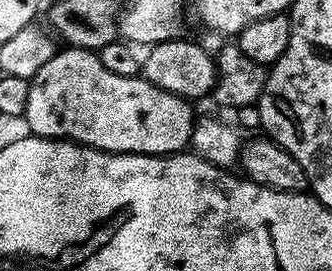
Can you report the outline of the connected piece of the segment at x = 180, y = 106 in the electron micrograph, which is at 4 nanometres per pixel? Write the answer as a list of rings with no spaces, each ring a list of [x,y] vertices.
[[[64,47],[62,50],[56,51],[55,56],[49,58],[49,62],[45,62],[45,66],[41,66],[41,70],[37,70],[37,74],[32,76],[30,81],[29,106],[27,107],[25,123],[31,127],[28,129],[36,136],[49,136],[52,140],[73,140],[76,144],[87,144],[90,148],[96,148],[102,152],[145,154],[146,156],[170,156],[184,151],[191,143],[191,135],[194,134],[197,121],[197,113],[195,114],[194,110],[191,109],[194,108],[192,101],[185,99],[184,96],[173,94],[169,90],[161,90],[157,86],[153,86],[143,79],[142,75],[122,76],[121,74],[113,74],[113,70],[105,70],[105,66],[101,66],[101,58],[98,51],[89,48]]]

